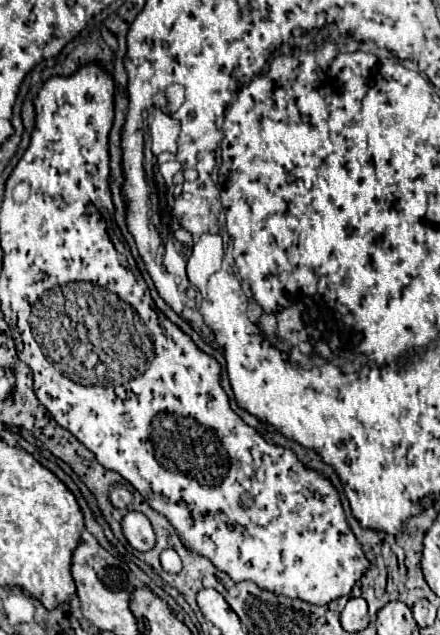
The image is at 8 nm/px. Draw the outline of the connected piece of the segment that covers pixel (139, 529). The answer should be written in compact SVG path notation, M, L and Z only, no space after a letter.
M127 512L121 520L121 530L127 538L127 542L135 550L151 550L155 546L155 534L151 528L151 522L141 512Z

